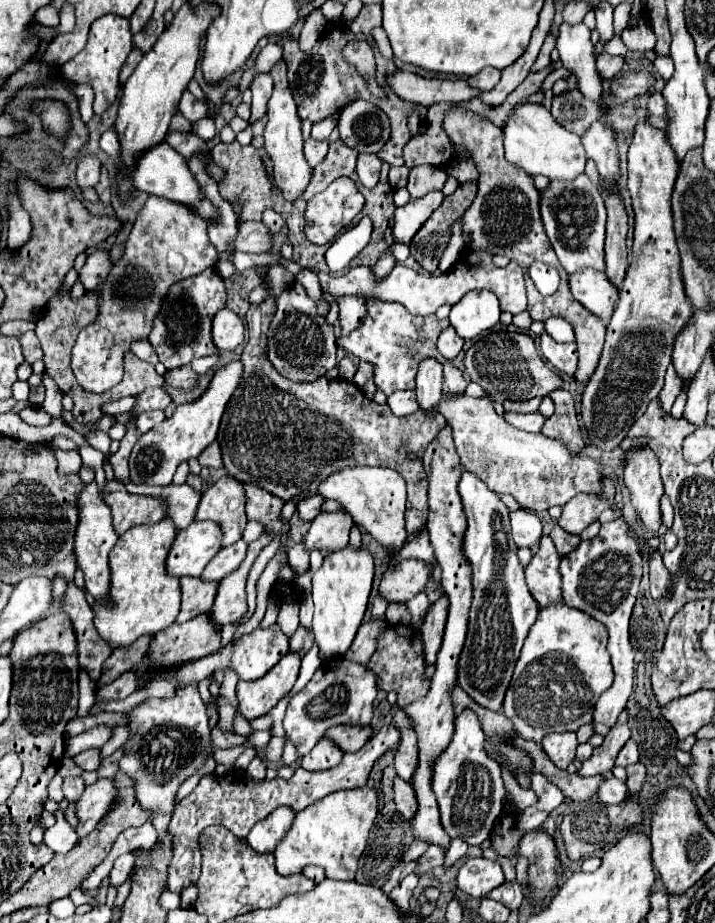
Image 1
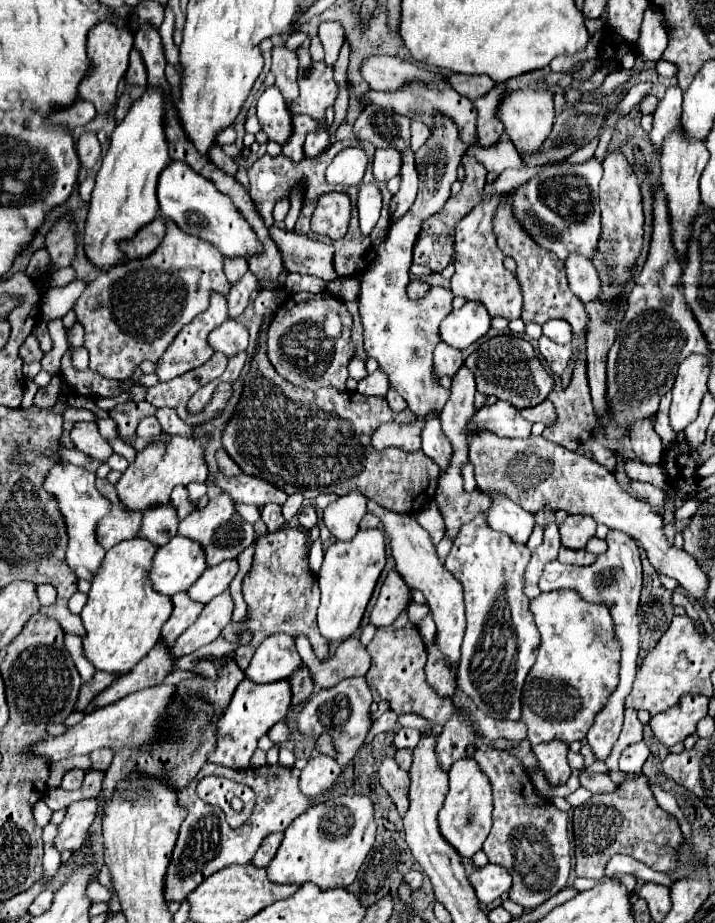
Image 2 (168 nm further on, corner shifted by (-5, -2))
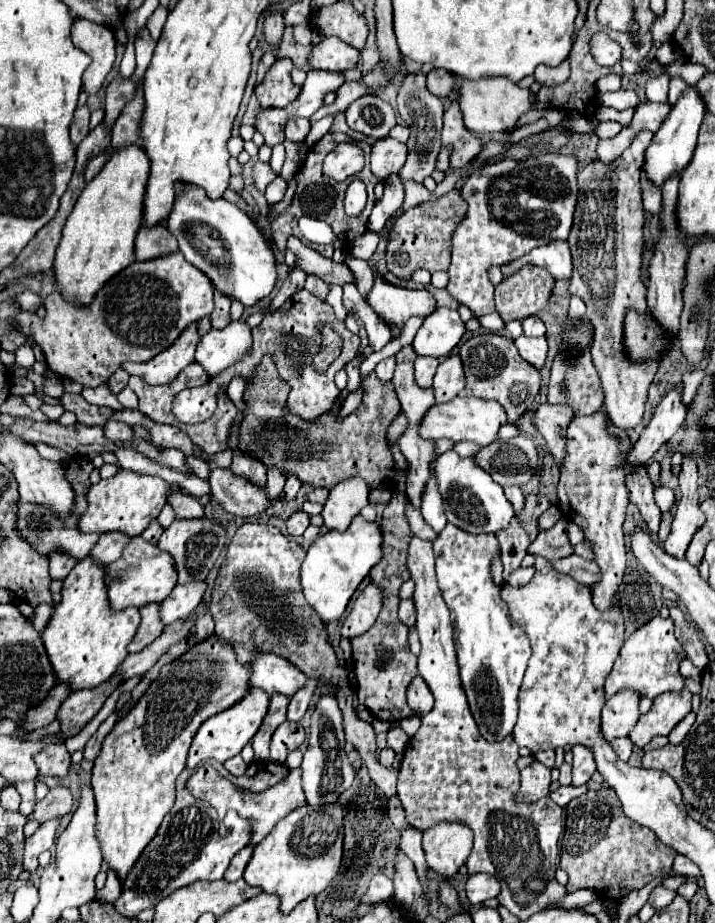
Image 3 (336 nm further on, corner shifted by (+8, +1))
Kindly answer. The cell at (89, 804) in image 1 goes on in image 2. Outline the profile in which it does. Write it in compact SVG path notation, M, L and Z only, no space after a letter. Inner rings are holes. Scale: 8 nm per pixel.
M95 798L71 804L67 808L65 820L59 824L59 832L53 840L53 846L59 852L79 850L83 846L83 840L85 840L85 834L87 834L91 822L95 820L95 812L97 812L97 800Z

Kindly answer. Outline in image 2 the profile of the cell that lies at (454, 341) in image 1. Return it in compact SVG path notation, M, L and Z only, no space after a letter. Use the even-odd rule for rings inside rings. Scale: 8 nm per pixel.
M437 344L435 352L433 352L433 370L437 374L437 380L441 386L449 388L453 374L463 366L463 358L461 352L447 346L447 344Z

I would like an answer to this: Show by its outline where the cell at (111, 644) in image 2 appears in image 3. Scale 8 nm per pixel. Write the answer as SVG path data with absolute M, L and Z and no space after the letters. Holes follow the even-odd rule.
M90 555L82 559L64 579L62 601L56 605L42 641L58 683L66 681L72 689L92 689L110 679L128 657L128 645L140 623L140 609L126 607L114 611L106 591L106 565L96 563Z

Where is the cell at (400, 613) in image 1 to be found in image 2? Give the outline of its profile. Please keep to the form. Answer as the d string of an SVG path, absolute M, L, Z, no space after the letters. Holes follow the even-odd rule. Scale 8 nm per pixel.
M409 604L409 608L407 608L407 614L409 614L409 620L413 622L413 624L419 624L427 614L429 614L429 606L427 604Z

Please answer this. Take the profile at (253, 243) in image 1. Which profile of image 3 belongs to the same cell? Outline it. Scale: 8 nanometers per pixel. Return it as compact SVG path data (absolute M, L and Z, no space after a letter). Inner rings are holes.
M298 237L288 239L288 249L296 255L296 269L304 271L306 275L316 275L324 283L332 285L344 285L344 283L354 283L352 271L344 263L336 263L322 253L318 253L312 247L306 247Z

